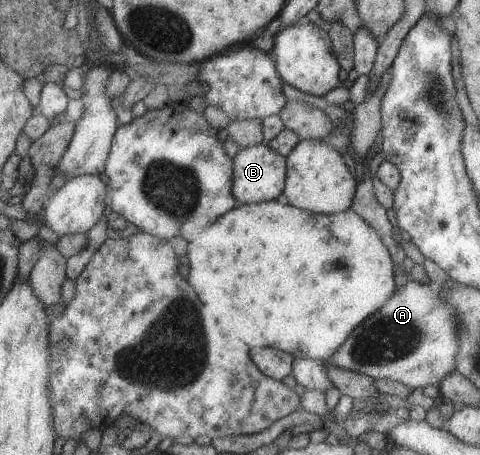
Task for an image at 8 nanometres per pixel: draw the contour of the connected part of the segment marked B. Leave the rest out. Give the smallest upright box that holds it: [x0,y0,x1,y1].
[232,142,286,204]

